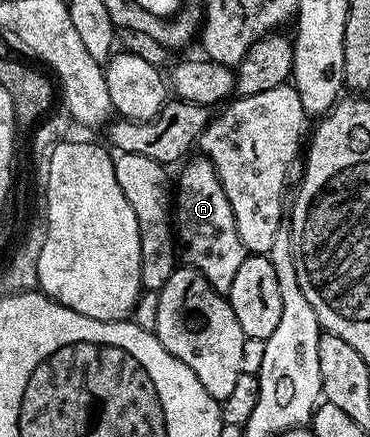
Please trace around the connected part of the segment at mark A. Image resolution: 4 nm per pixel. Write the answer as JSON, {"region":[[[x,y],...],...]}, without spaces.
{"region":[[[193,156],[183,162],[182,168],[184,170],[181,171],[180,178],[176,177],[174,181],[174,234],[179,260],[201,273],[210,283],[210,287],[227,294],[230,283],[234,283],[234,274],[238,272],[238,267],[242,267],[246,256],[244,244],[238,235],[238,227],[234,223],[230,199],[226,199],[226,191],[222,191],[218,171],[214,171],[214,163],[207,157]]]}

